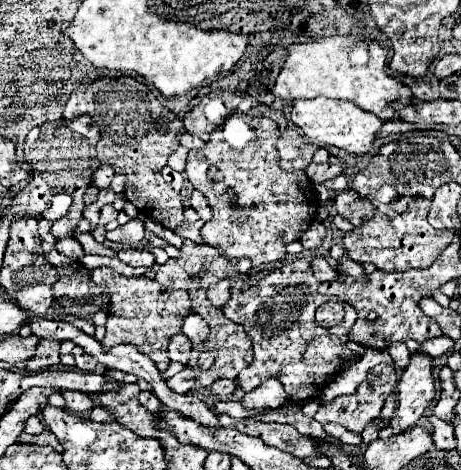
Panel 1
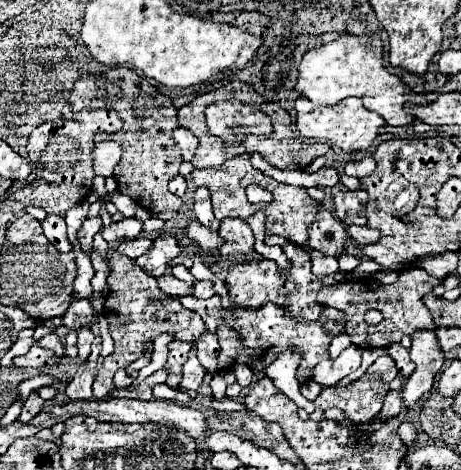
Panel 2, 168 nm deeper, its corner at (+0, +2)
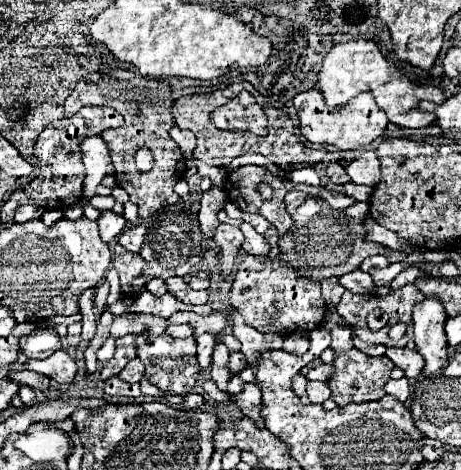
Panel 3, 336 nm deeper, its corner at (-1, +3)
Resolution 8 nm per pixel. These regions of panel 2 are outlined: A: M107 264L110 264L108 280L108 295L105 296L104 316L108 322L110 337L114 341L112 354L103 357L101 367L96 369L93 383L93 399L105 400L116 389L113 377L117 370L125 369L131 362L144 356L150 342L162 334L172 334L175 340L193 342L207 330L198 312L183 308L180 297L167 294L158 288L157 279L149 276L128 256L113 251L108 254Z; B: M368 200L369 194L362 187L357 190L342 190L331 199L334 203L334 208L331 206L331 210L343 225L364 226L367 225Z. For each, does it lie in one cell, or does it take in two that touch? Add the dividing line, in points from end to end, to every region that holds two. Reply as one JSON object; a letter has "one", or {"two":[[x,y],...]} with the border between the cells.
{"A":"one","B":"one"}

